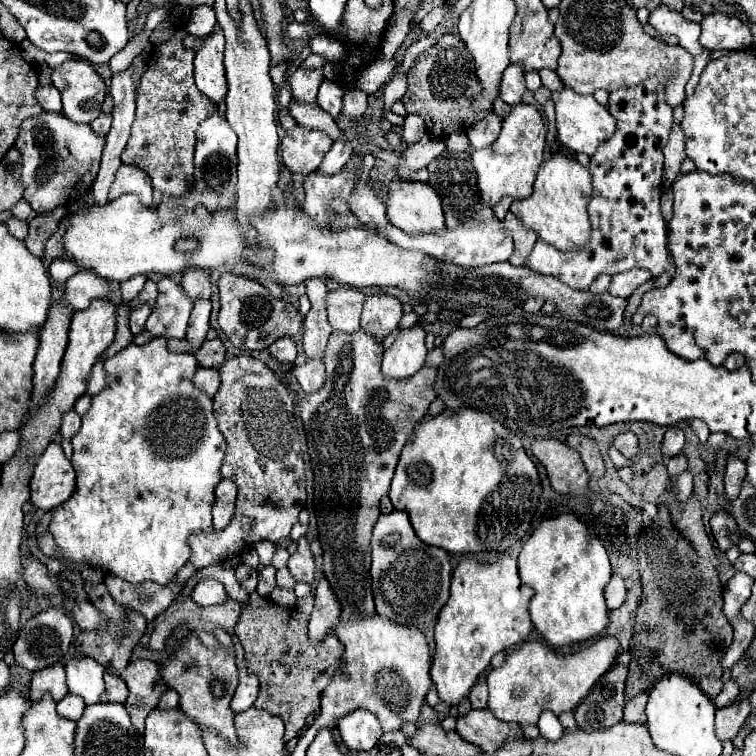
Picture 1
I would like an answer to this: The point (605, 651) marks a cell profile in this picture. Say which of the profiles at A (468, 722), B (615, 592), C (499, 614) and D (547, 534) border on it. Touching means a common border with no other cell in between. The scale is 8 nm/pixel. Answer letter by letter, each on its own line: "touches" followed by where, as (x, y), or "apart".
A: touches (500, 719)
B: apart
C: touches (516, 647)
D: touches (549, 646)

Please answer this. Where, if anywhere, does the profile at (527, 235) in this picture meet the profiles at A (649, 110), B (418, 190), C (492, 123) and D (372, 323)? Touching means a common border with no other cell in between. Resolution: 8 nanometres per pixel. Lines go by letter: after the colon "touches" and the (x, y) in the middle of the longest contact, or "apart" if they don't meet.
A: touches (530, 252)
B: apart
C: apart
D: apart

